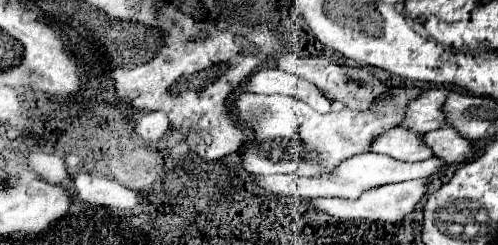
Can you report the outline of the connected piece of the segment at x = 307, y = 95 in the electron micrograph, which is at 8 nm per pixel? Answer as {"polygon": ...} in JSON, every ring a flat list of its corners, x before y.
{"polygon":[[262,68,250,76,246,82,248,92,256,94,286,94,310,104,318,112,330,112,330,102,320,94,320,90,308,80,288,74,278,68]]}

